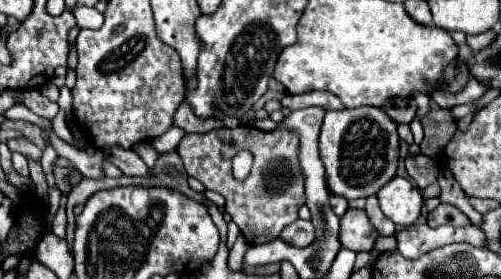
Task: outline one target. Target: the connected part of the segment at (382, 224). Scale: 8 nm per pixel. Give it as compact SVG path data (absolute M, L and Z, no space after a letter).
M368 197L368 199L366 199L366 213L368 213L372 225L378 229L380 235L394 235L396 225L382 213L382 209L380 209L376 197Z

